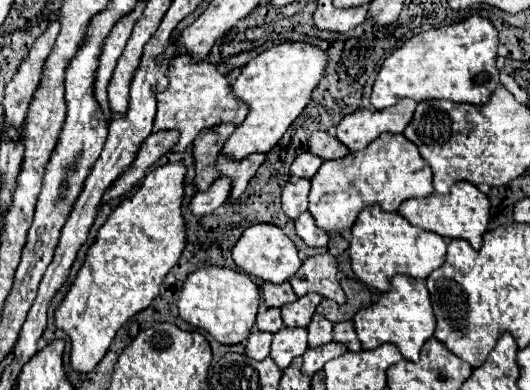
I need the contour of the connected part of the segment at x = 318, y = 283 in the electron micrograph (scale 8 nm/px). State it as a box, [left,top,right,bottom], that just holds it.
[288,254,346,304]

